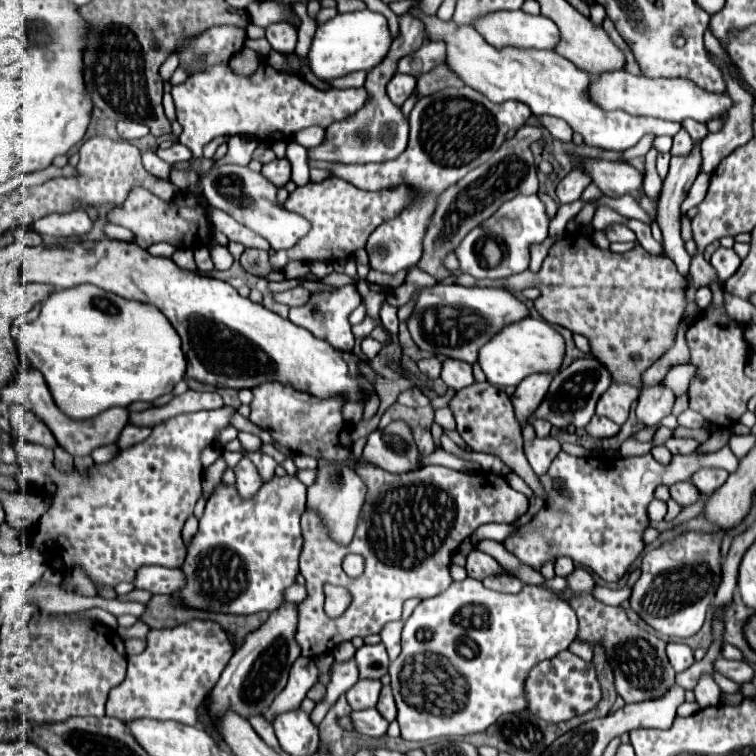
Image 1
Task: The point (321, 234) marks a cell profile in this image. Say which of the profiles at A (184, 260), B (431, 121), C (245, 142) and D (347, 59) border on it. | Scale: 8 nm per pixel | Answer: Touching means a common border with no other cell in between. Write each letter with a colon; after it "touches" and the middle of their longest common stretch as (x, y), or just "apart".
A: apart
B: touches (378, 191)
C: apart
D: apart

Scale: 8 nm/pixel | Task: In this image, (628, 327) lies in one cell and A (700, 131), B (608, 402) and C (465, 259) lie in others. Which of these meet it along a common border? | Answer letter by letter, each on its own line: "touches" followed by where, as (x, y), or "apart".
A: touches (675, 265)
B: touches (627, 382)
C: touches (509, 276)

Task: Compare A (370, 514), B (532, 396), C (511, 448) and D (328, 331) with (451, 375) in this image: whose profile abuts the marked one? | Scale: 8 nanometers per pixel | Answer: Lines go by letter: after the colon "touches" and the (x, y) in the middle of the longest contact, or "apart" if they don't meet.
A: apart
B: apart
C: touches (465, 387)
D: apart

